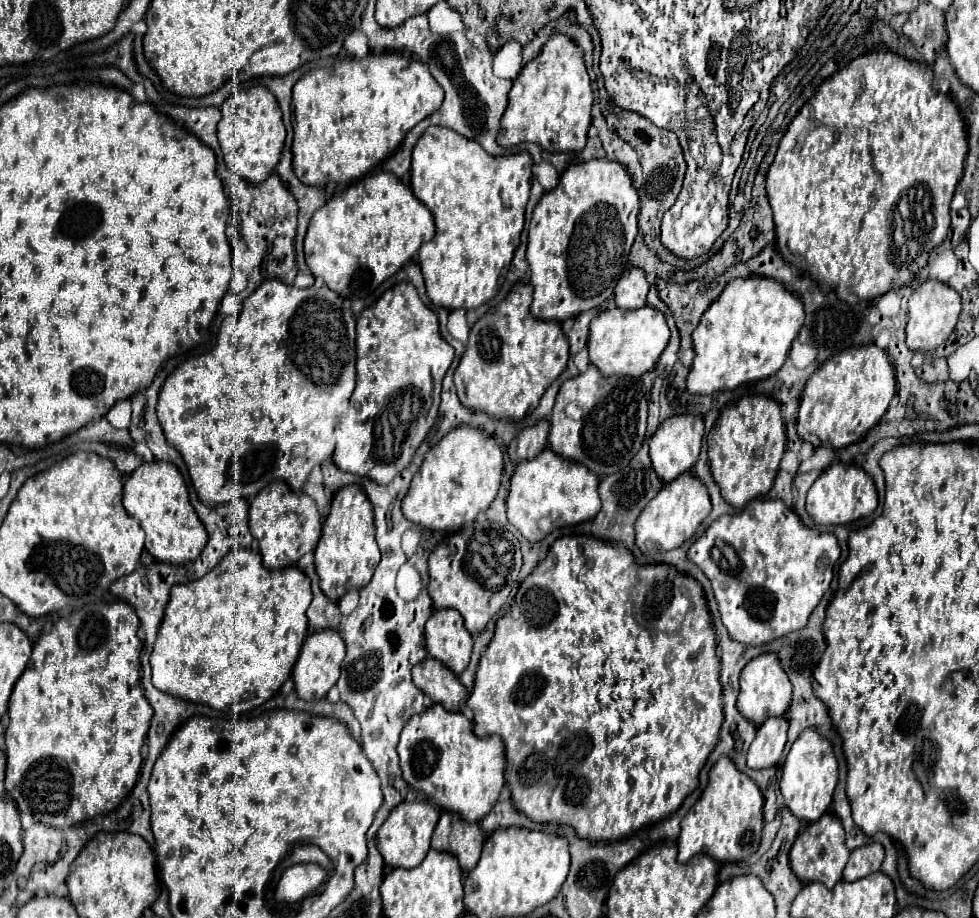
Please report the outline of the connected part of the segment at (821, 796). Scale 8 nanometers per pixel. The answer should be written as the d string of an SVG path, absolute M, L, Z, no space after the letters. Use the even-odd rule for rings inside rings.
M812 728L804 730L792 744L786 762L782 766L780 792L784 796L786 808L800 820L806 822L818 820L832 802L836 780L838 780L838 762L830 742L826 738L820 738L820 734L816 734L816 730Z

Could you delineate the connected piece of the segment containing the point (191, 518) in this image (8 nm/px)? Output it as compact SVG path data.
M146 462L138 466L124 484L124 508L130 516L138 518L146 534L146 550L160 562L166 564L188 564L200 556L208 542L208 534L200 518L196 516L188 488L176 466L170 462Z

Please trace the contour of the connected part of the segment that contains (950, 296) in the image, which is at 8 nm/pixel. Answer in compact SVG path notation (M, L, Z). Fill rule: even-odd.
M926 280L922 282L908 302L908 324L906 324L906 346L912 352L930 352L948 340L960 314L960 294L948 284Z

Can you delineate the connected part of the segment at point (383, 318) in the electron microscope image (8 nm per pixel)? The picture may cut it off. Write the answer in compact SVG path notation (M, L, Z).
M400 282L386 290L382 298L368 306L356 324L356 388L352 394L354 414L344 414L334 430L336 448L334 464L358 476L366 476L378 484L388 484L412 460L416 448L422 444L432 424L438 418L440 390L446 370L452 364L454 348L440 336L438 316L424 306L416 288L410 282Z

